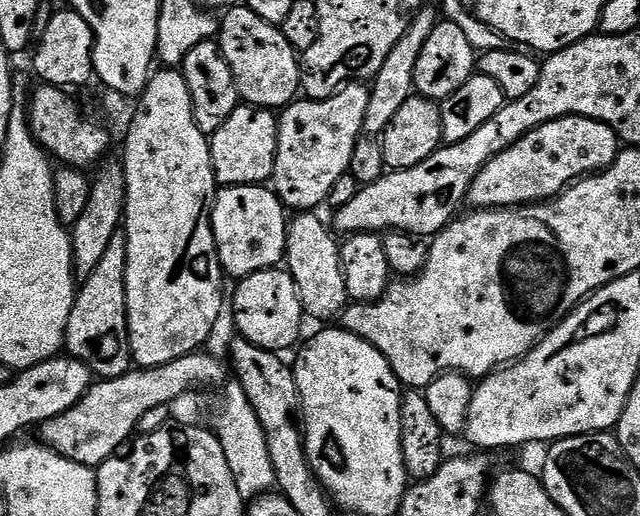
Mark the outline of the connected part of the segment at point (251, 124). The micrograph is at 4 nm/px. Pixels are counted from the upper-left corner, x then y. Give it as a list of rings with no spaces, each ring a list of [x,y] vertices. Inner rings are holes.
[[[250,106],[235,108],[233,114],[225,118],[223,125],[209,136],[216,185],[266,185],[275,174],[278,133],[279,118],[272,109]]]

